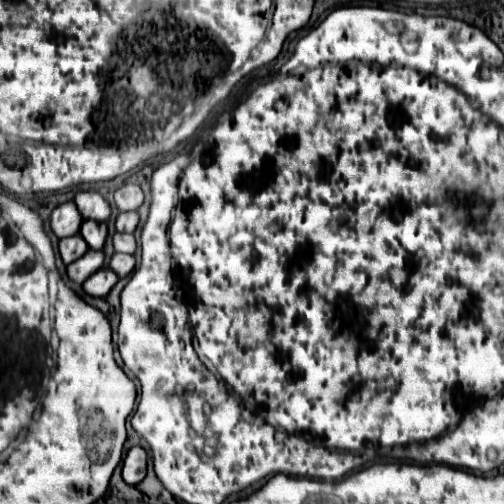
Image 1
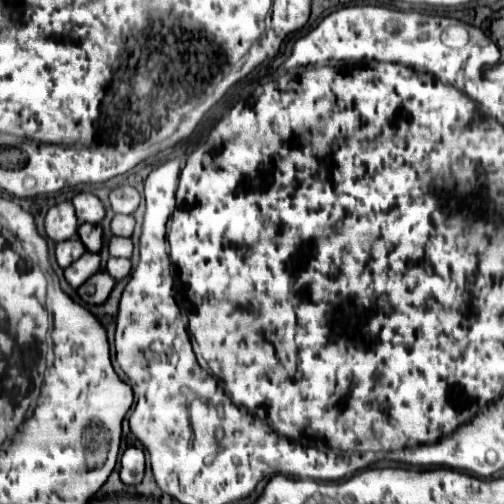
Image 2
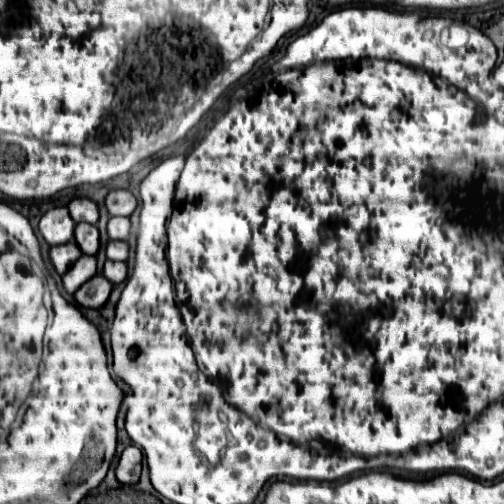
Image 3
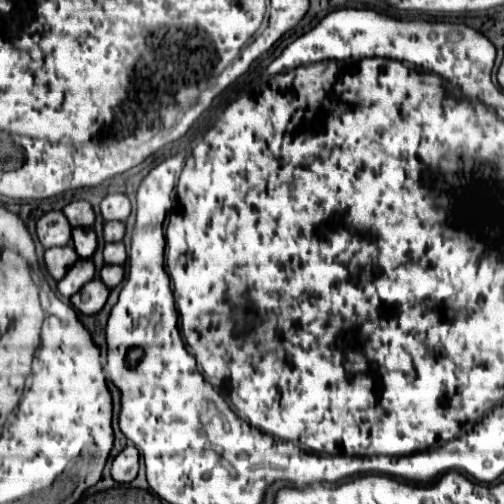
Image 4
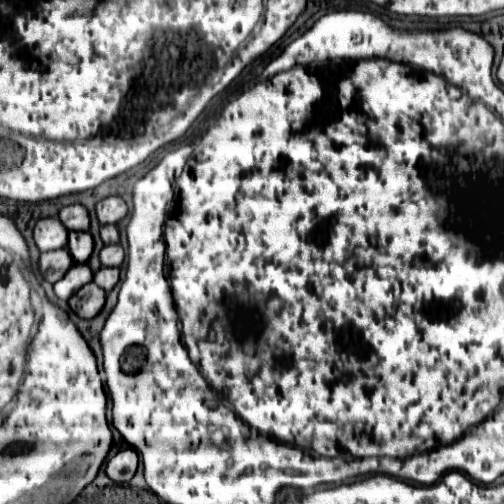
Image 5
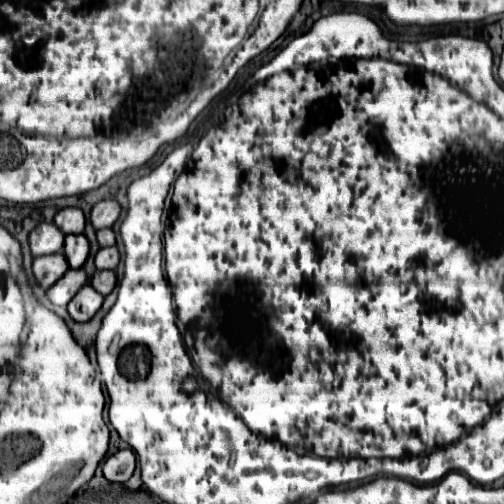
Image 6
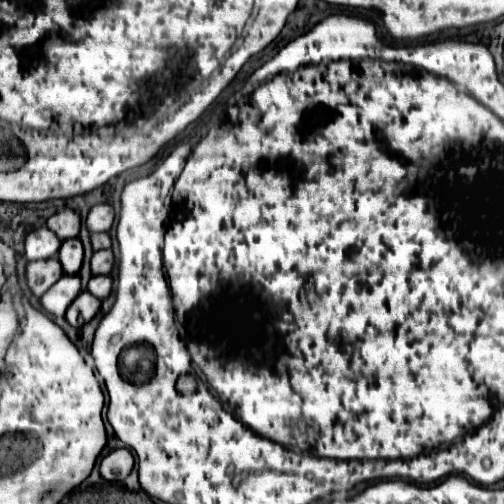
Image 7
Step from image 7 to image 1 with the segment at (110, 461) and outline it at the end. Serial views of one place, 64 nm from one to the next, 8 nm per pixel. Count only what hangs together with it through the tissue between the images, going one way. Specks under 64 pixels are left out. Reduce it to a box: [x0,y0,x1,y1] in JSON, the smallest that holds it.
[122,446,148,484]

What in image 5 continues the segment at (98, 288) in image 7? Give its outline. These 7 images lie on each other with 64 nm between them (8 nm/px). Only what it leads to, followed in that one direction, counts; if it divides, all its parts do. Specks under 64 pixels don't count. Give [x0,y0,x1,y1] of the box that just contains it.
[94,266,120,292]

